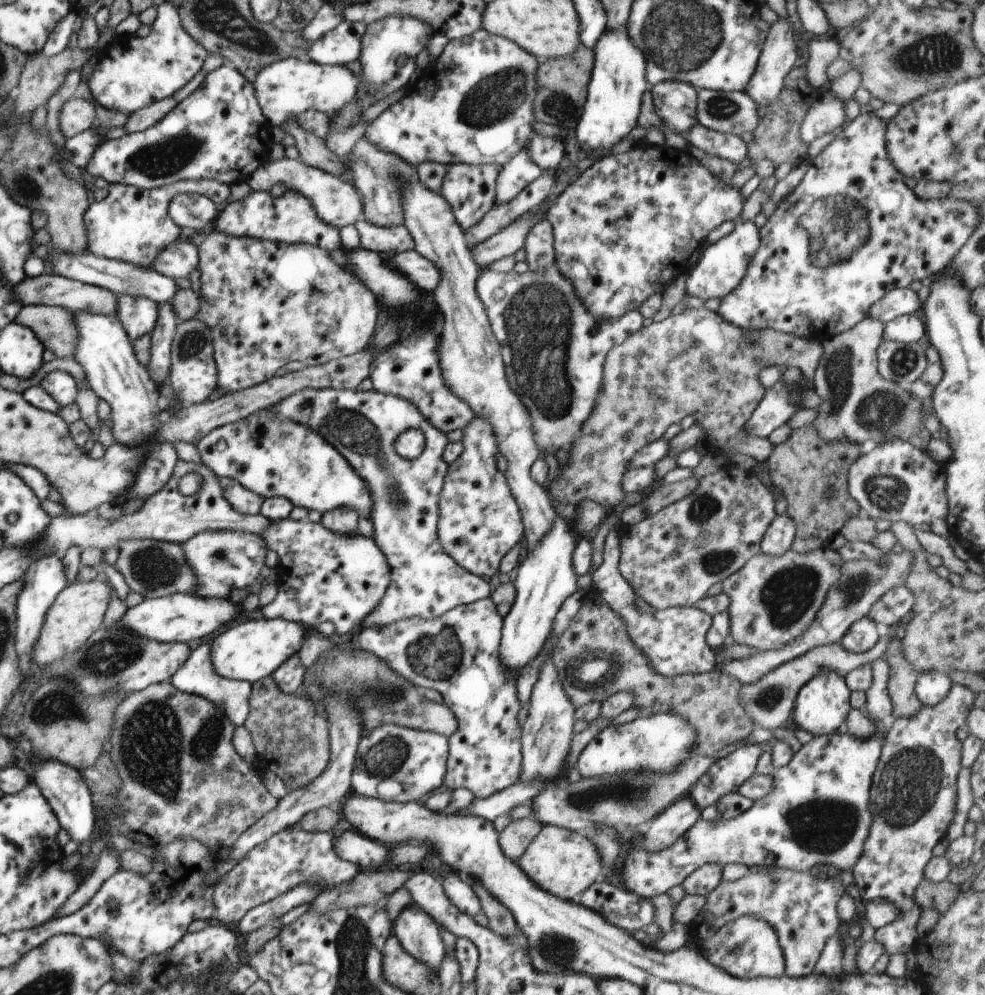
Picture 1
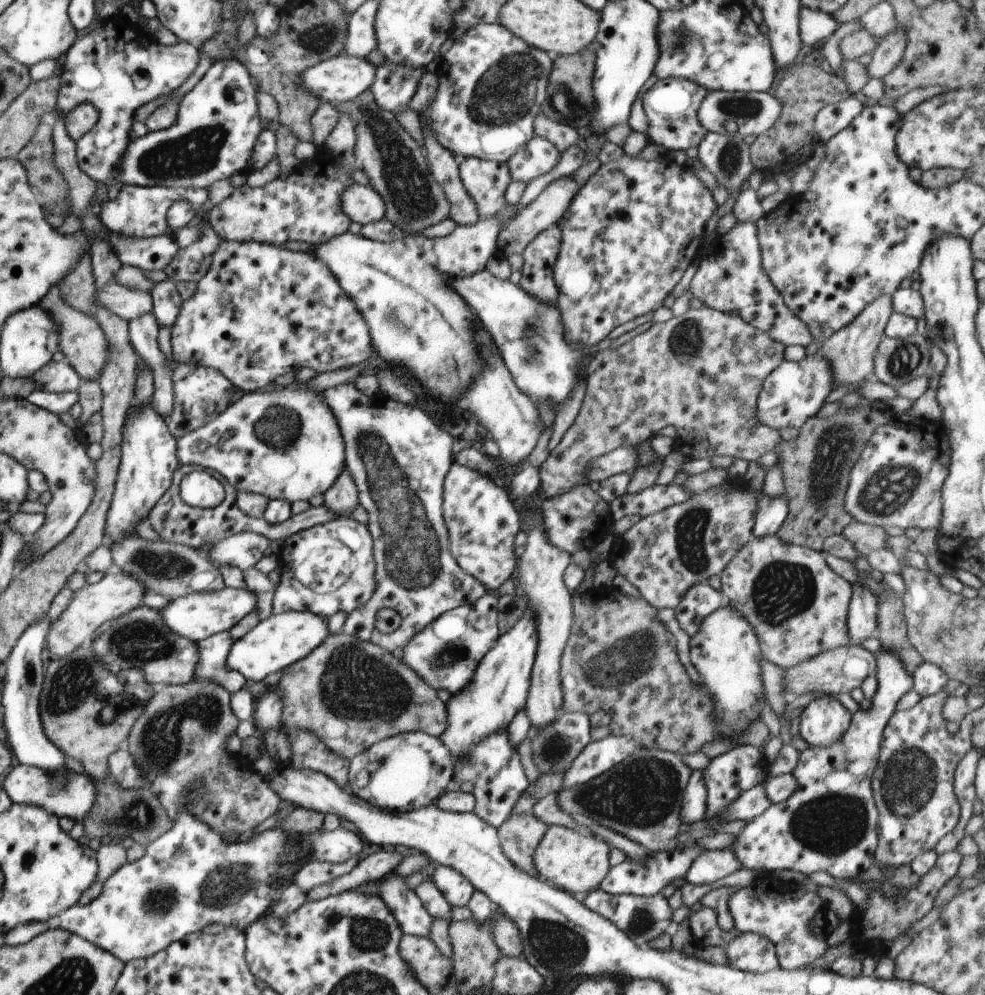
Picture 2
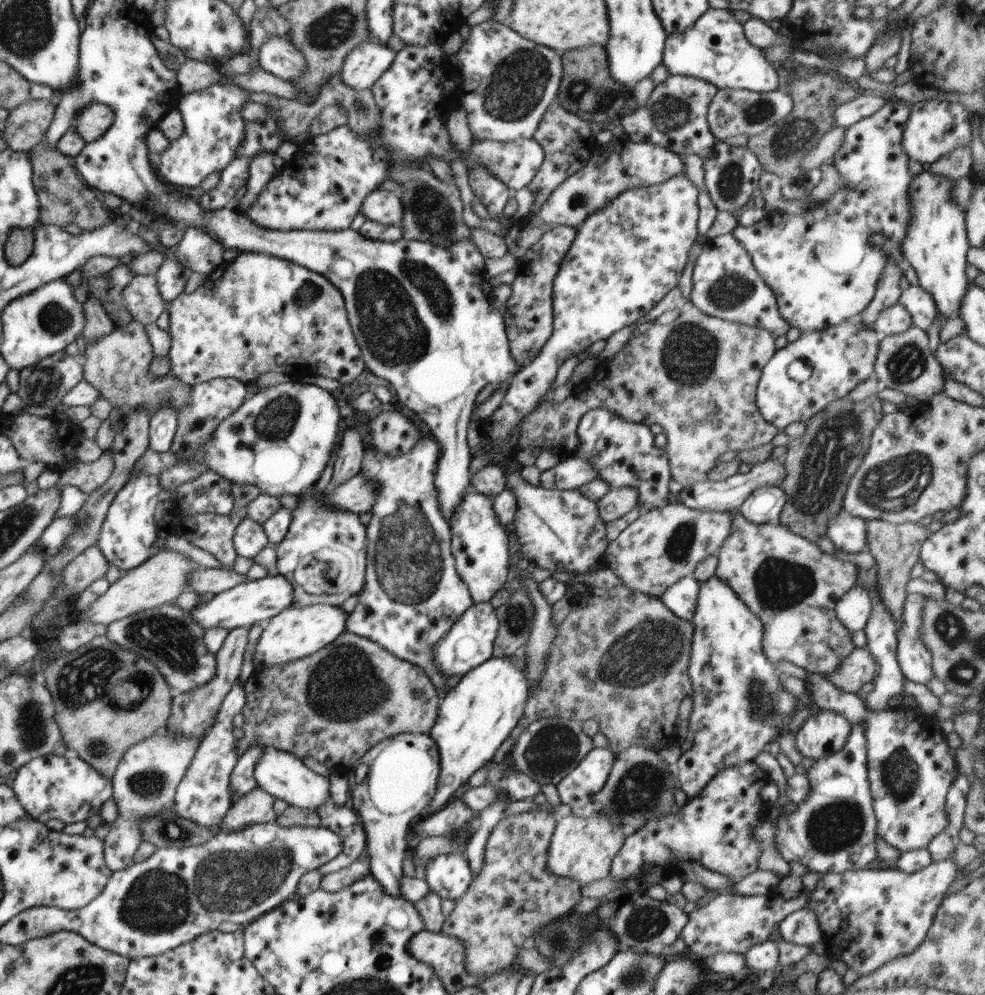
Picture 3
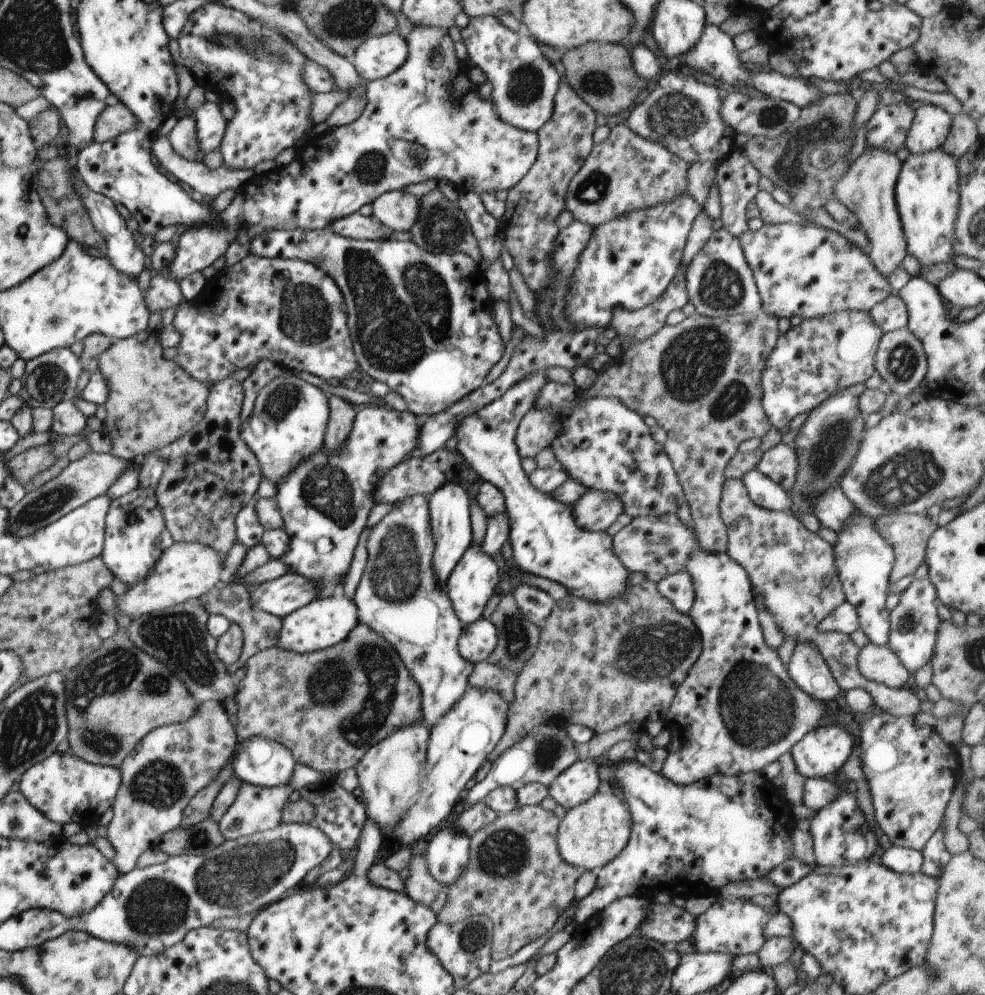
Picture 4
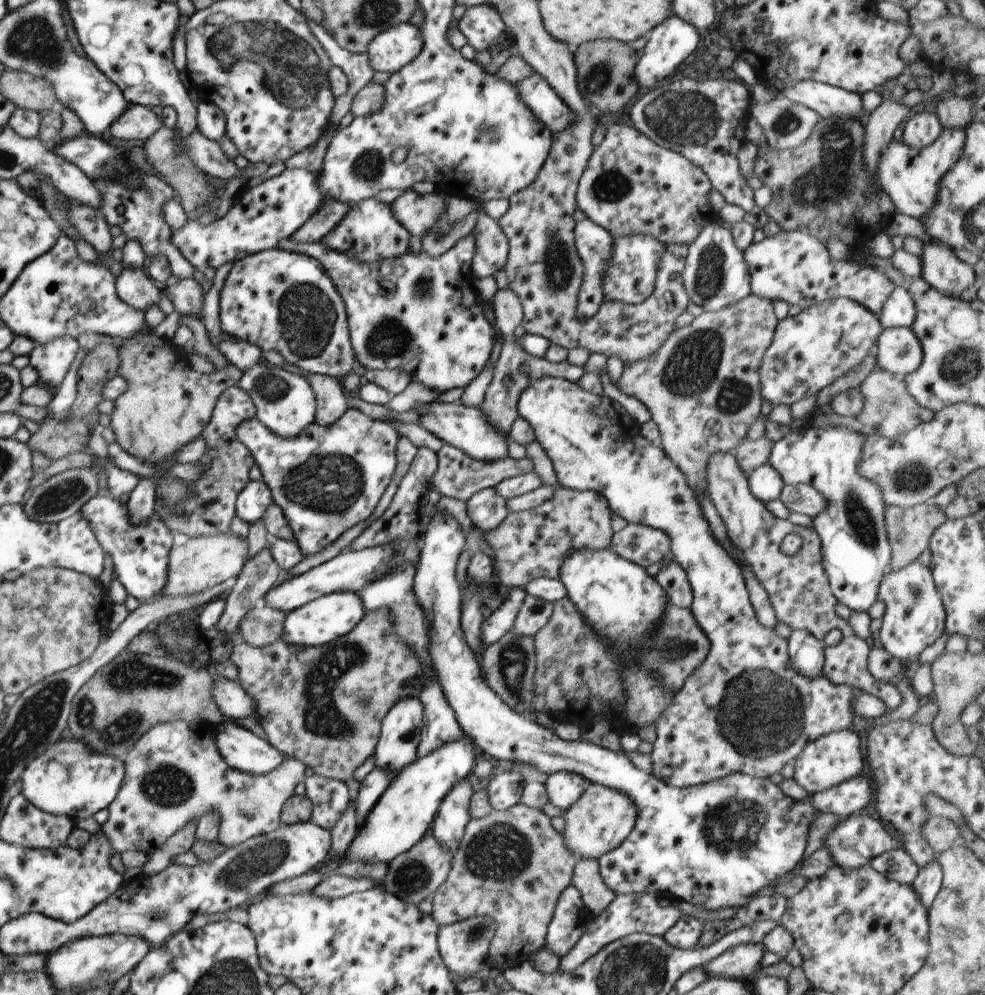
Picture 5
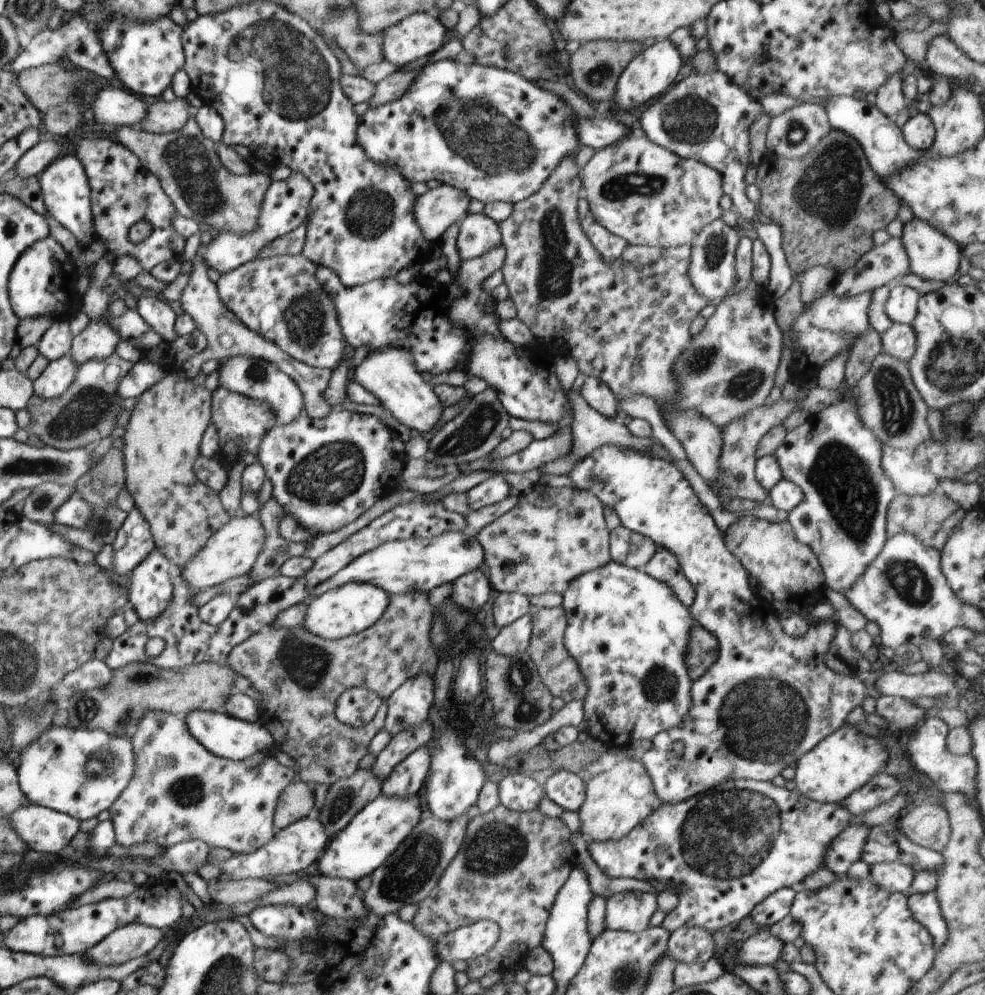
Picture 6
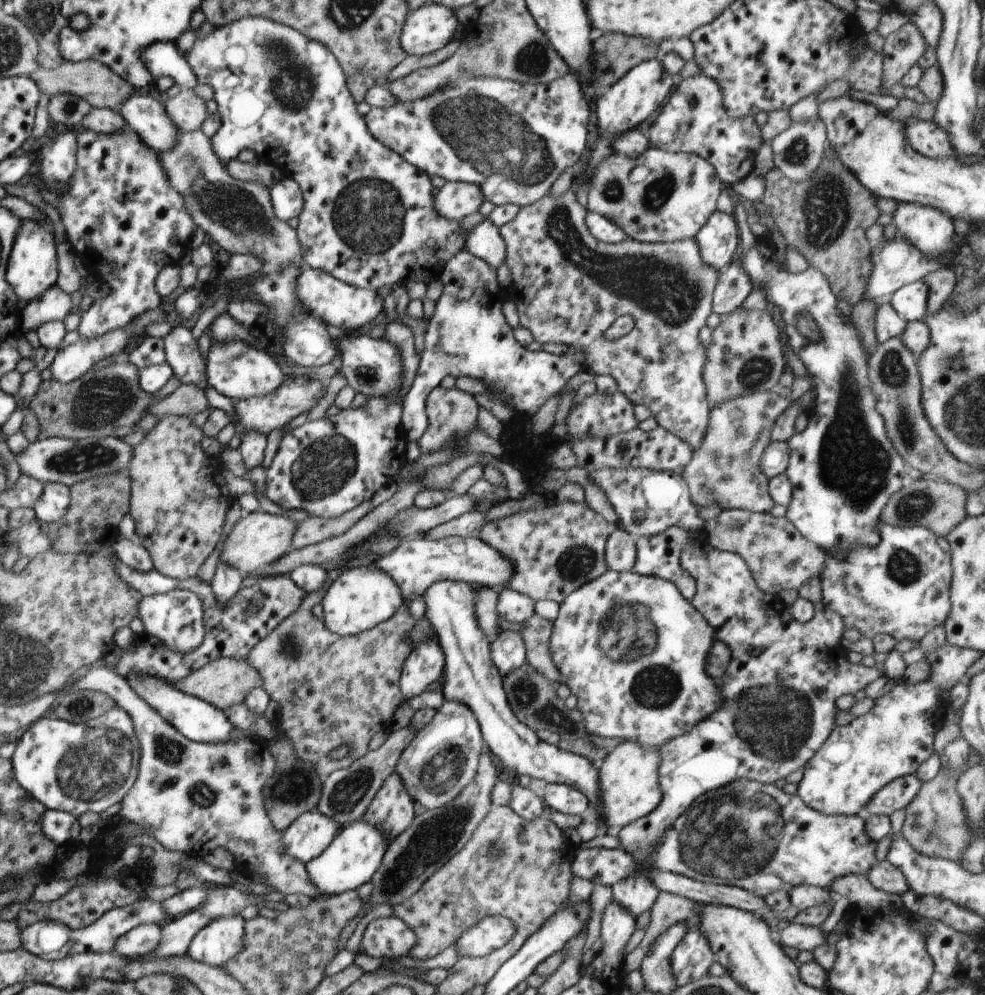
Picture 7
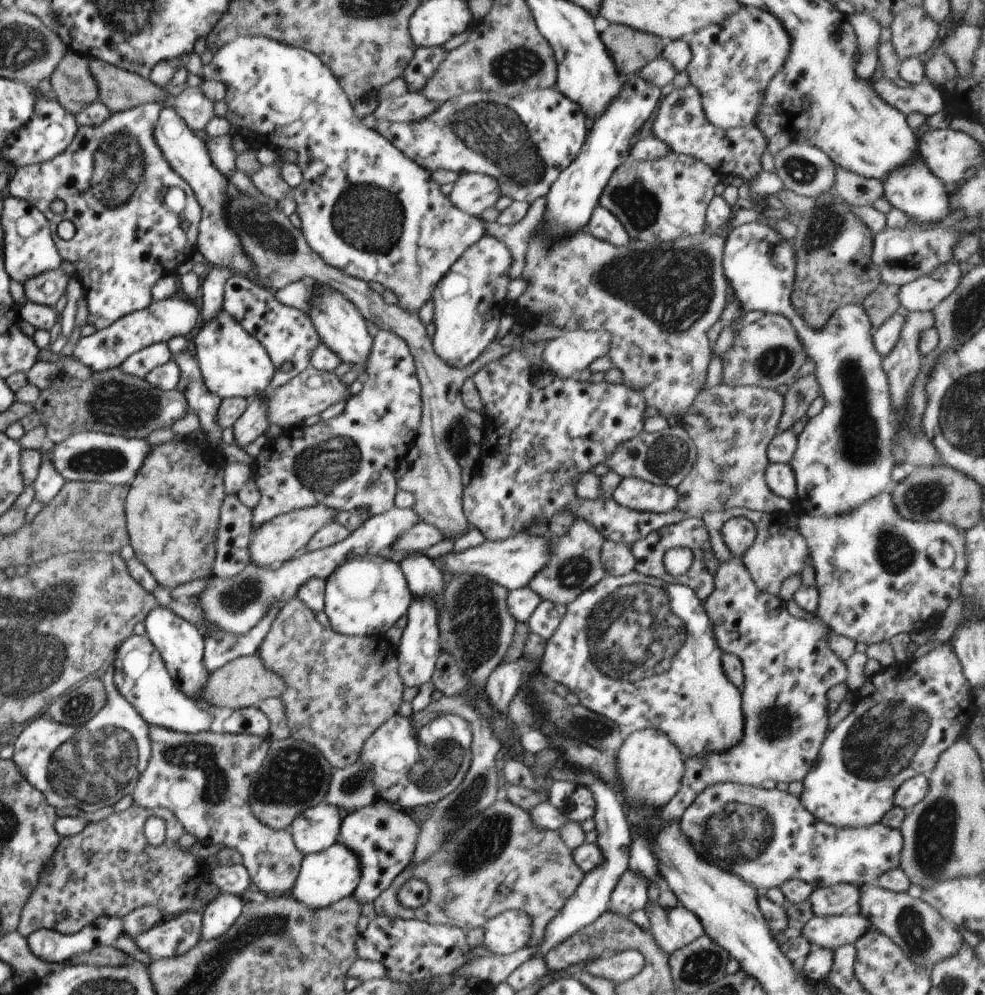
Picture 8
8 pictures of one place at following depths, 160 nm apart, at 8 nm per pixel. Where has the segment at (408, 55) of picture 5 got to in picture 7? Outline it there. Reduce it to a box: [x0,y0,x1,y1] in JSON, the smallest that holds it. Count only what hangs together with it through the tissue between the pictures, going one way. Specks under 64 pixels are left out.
[400,4,460,57]

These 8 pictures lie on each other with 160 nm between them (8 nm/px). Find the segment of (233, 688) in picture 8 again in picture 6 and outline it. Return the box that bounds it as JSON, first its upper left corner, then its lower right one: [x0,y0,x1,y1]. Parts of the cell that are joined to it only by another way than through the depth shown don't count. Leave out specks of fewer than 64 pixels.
[66,662,238,738]

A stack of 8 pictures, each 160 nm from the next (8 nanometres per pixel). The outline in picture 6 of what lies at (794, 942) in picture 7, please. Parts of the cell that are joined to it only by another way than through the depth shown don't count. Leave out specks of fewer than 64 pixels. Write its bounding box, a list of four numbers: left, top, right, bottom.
[736,931,784,965]

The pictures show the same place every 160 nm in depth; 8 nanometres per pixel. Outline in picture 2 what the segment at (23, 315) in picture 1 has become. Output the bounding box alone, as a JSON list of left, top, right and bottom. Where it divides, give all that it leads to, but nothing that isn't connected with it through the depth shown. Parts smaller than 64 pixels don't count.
[38,287,109,380]

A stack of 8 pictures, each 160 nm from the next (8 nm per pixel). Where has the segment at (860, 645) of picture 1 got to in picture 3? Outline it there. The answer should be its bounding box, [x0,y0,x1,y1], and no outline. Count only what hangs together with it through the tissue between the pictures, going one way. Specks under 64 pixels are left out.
[827,508,872,634]

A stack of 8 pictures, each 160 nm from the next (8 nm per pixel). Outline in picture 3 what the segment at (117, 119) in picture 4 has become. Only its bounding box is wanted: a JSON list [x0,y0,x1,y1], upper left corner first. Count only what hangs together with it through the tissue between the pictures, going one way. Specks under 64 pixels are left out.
[76,103,115,143]

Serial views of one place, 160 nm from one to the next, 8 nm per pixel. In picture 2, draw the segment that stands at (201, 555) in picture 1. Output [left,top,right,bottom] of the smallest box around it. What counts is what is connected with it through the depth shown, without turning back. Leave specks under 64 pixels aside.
[206,531,269,571]

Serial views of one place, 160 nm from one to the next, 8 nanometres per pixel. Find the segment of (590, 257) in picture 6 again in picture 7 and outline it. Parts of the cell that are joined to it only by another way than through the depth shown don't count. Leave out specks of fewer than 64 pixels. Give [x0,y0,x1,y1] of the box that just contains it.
[499,190,720,450]

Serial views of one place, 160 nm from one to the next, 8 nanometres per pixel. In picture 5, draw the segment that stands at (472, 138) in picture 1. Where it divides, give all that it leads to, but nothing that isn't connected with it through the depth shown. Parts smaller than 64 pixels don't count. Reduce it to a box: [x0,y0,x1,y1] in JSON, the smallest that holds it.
[459,4,575,133]

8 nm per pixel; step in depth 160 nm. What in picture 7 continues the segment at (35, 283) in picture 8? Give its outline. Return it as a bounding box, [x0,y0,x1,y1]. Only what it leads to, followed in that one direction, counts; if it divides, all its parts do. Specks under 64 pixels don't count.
[20,284,74,334]

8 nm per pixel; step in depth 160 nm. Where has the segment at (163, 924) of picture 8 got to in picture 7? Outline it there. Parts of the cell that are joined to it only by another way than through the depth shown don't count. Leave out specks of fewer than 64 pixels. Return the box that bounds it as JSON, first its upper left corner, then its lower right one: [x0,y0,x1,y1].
[113,923,163,959]

